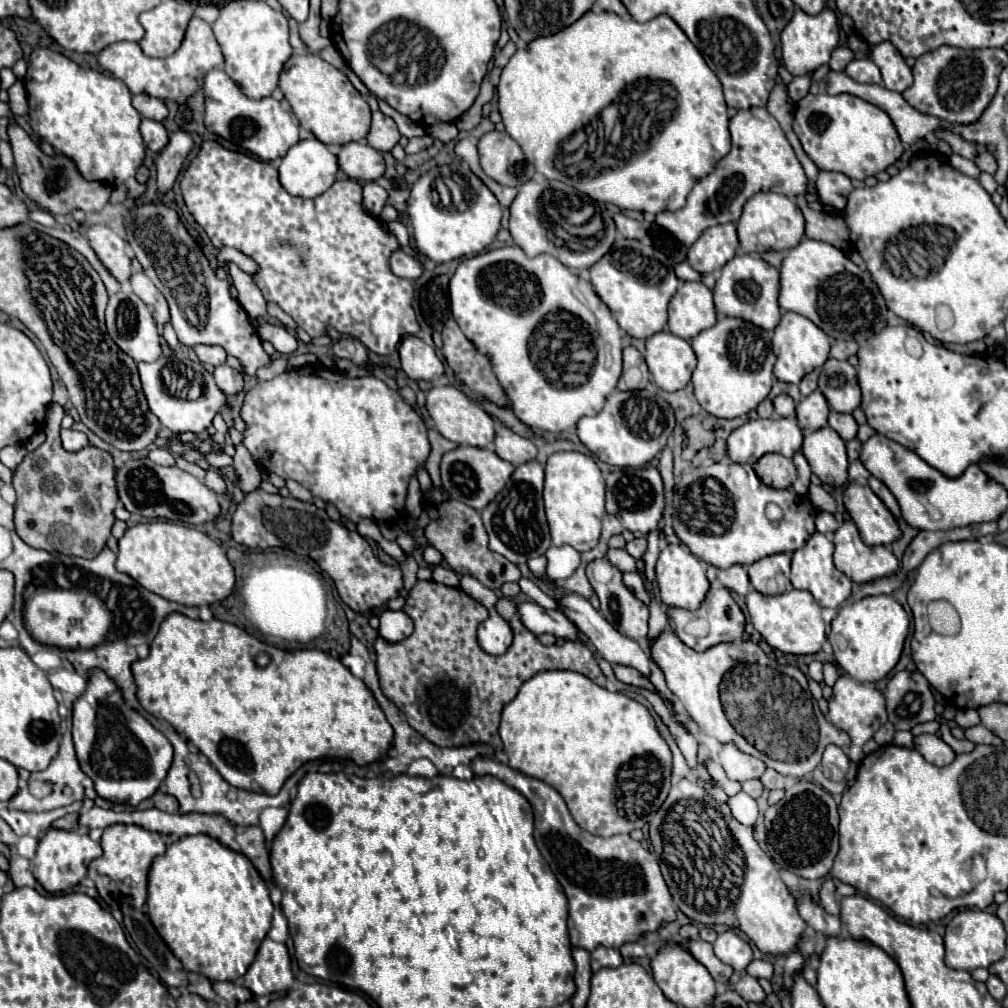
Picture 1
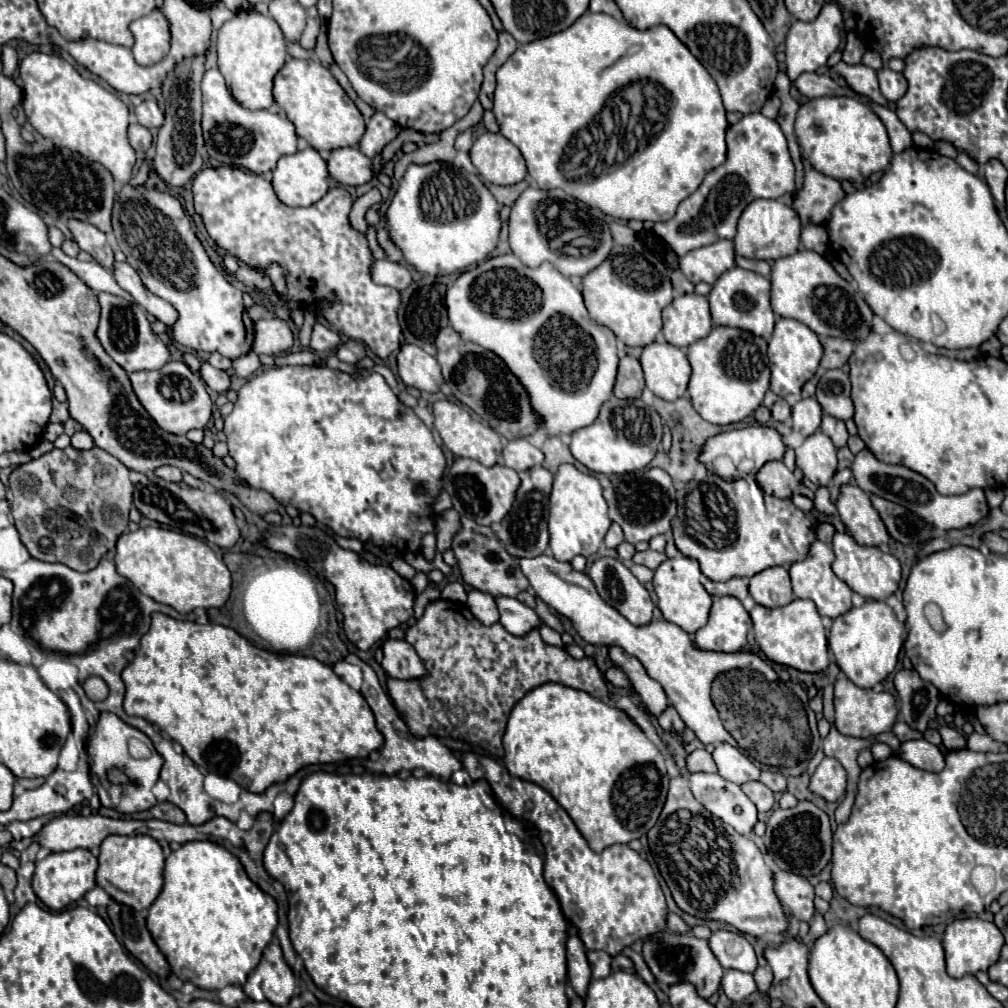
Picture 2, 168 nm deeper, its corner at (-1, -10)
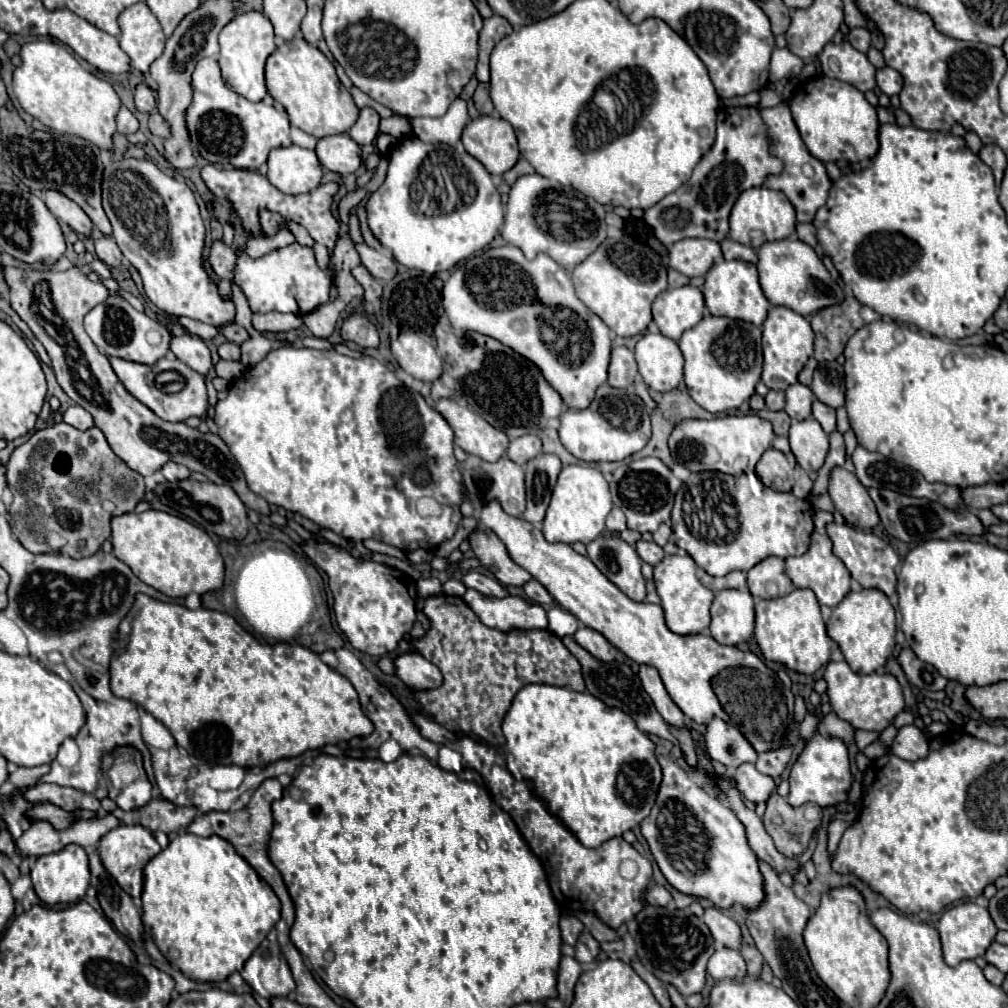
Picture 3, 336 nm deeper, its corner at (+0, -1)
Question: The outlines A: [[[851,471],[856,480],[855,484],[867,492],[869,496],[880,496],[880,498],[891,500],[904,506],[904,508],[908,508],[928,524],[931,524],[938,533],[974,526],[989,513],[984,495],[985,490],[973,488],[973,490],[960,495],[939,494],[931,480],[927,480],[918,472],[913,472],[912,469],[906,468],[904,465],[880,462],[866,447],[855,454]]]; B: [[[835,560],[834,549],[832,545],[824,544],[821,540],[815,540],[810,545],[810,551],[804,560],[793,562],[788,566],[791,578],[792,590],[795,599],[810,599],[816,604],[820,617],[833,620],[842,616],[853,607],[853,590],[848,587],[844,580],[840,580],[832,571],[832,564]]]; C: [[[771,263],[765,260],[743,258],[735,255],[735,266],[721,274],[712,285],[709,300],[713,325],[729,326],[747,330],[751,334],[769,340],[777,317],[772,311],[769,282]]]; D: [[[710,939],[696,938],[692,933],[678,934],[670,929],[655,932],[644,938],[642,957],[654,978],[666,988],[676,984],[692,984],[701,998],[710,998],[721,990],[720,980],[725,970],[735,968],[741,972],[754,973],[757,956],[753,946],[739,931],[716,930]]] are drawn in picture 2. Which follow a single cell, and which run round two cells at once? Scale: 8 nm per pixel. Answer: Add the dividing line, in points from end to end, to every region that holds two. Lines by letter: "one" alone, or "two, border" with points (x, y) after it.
A: one
B: one
C: two, border (735, 266), (738, 265), (743, 269), (750, 269), (768, 279)
D: two, border (708, 940), (711, 952), (725, 969)

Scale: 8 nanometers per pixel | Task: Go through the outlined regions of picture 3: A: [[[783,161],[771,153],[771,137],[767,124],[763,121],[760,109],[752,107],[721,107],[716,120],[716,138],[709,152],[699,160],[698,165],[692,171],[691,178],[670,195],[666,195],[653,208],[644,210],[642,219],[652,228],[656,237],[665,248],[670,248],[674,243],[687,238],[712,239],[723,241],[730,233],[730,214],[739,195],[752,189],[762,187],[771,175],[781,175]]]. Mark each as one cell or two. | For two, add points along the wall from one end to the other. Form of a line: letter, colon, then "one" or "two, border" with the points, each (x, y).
A: one

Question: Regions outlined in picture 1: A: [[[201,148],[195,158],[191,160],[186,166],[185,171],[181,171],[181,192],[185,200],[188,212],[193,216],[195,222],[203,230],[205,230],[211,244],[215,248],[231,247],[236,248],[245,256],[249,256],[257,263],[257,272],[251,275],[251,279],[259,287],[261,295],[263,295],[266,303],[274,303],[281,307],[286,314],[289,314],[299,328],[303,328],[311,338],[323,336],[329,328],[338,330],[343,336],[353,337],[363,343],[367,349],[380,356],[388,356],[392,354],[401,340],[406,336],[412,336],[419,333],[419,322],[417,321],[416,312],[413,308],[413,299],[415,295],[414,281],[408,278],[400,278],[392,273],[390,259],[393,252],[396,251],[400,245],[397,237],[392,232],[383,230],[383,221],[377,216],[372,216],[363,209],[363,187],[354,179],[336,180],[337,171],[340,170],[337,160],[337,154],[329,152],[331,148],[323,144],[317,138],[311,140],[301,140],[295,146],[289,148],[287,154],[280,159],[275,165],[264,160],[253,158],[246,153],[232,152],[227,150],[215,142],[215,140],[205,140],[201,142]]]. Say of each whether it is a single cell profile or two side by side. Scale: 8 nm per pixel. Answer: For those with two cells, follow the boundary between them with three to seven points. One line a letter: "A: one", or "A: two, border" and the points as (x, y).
A: two, border (277, 165), (278, 181), (292, 195), (299, 197), (314, 197), (325, 191), (336, 180)

